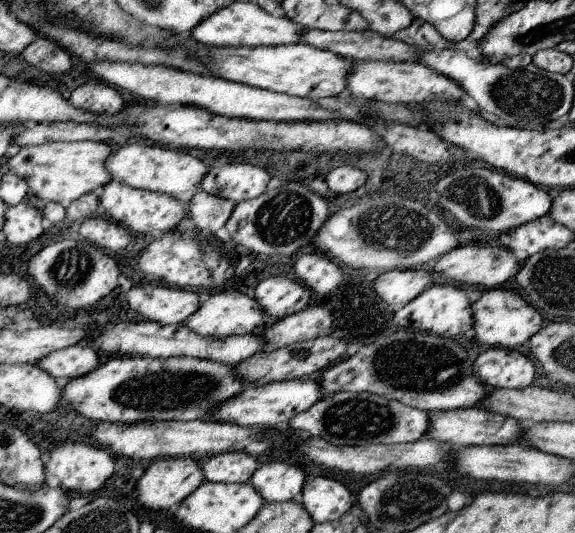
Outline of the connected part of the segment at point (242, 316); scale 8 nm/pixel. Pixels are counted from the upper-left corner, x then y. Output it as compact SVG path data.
M219 290L215 294L211 294L207 300L203 300L199 304L199 308L187 316L187 320L183 320L181 324L187 326L189 330L193 330L199 336L205 338L229 338L229 336L247 336L253 332L253 328L261 326L263 314L259 304L253 298L247 298L245 294L239 292L227 292L227 290Z

